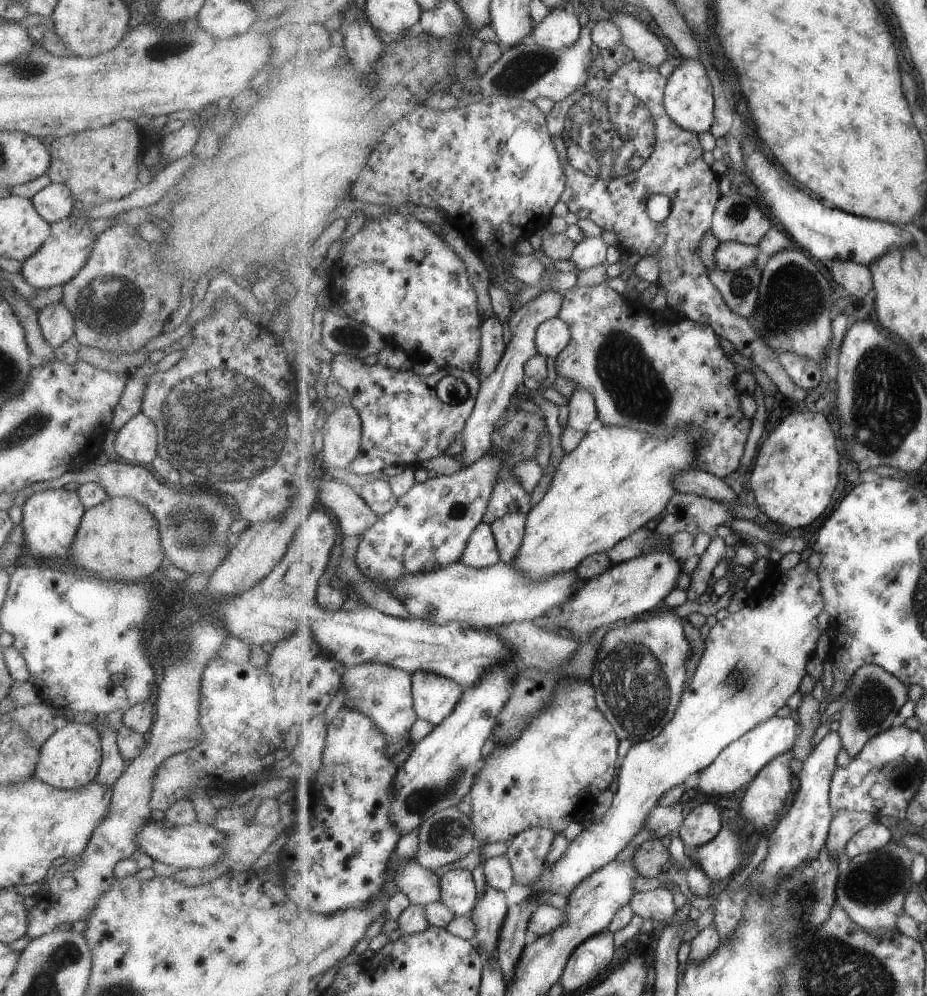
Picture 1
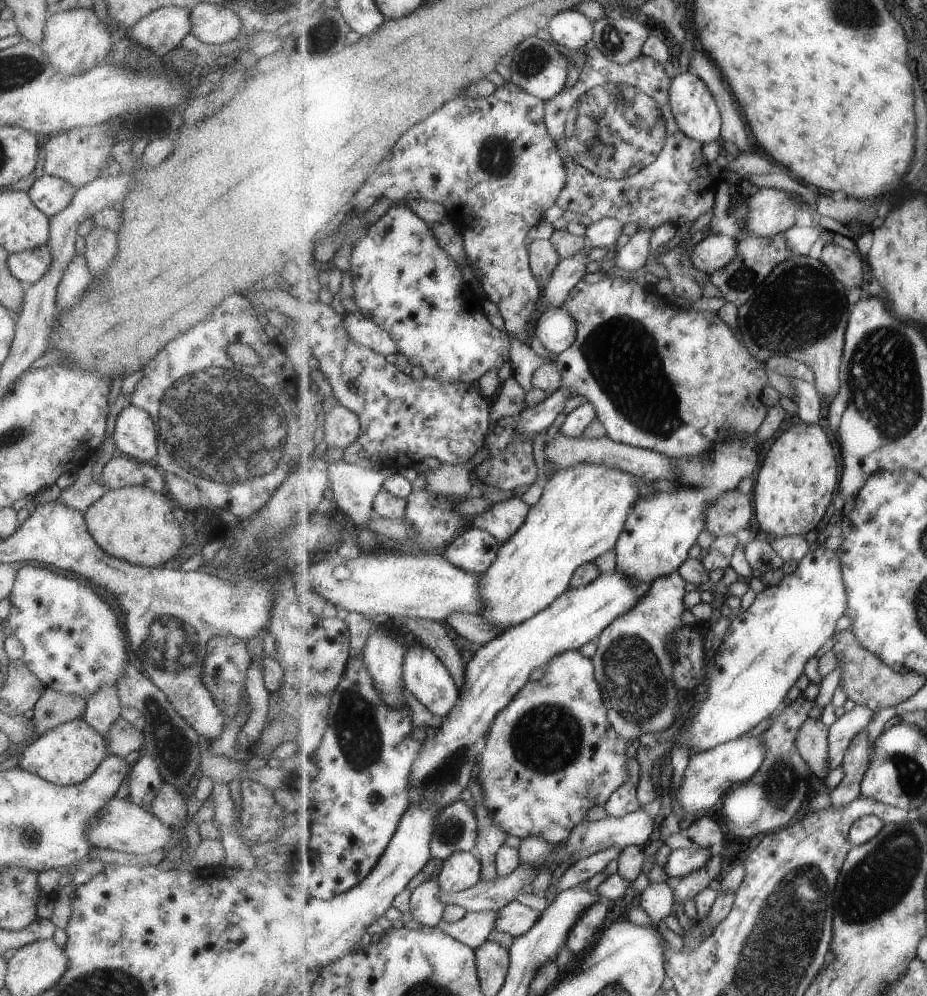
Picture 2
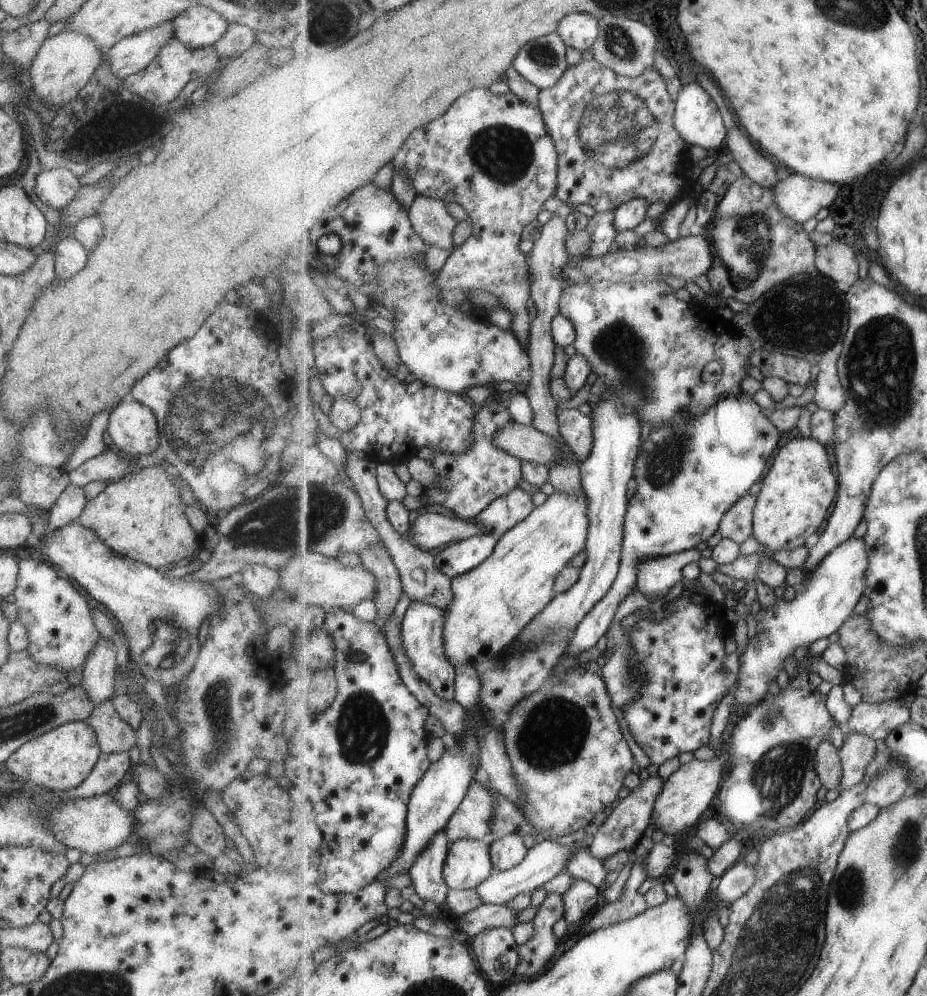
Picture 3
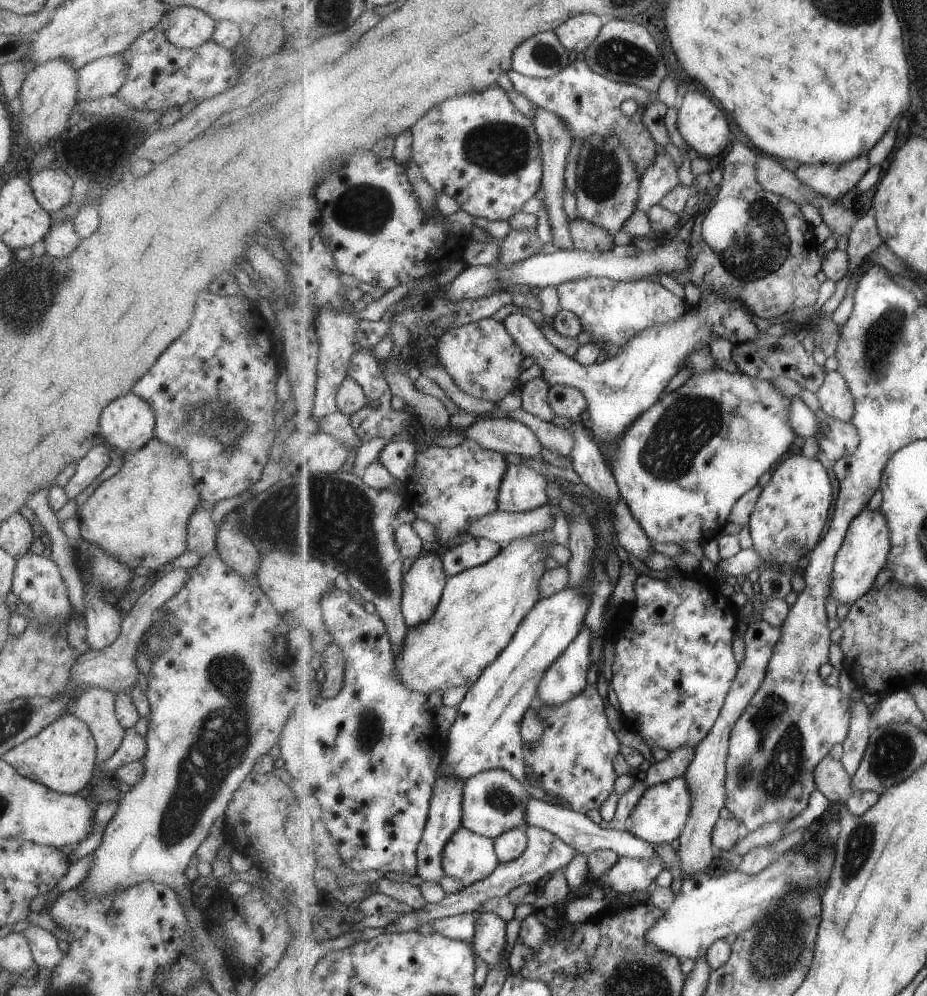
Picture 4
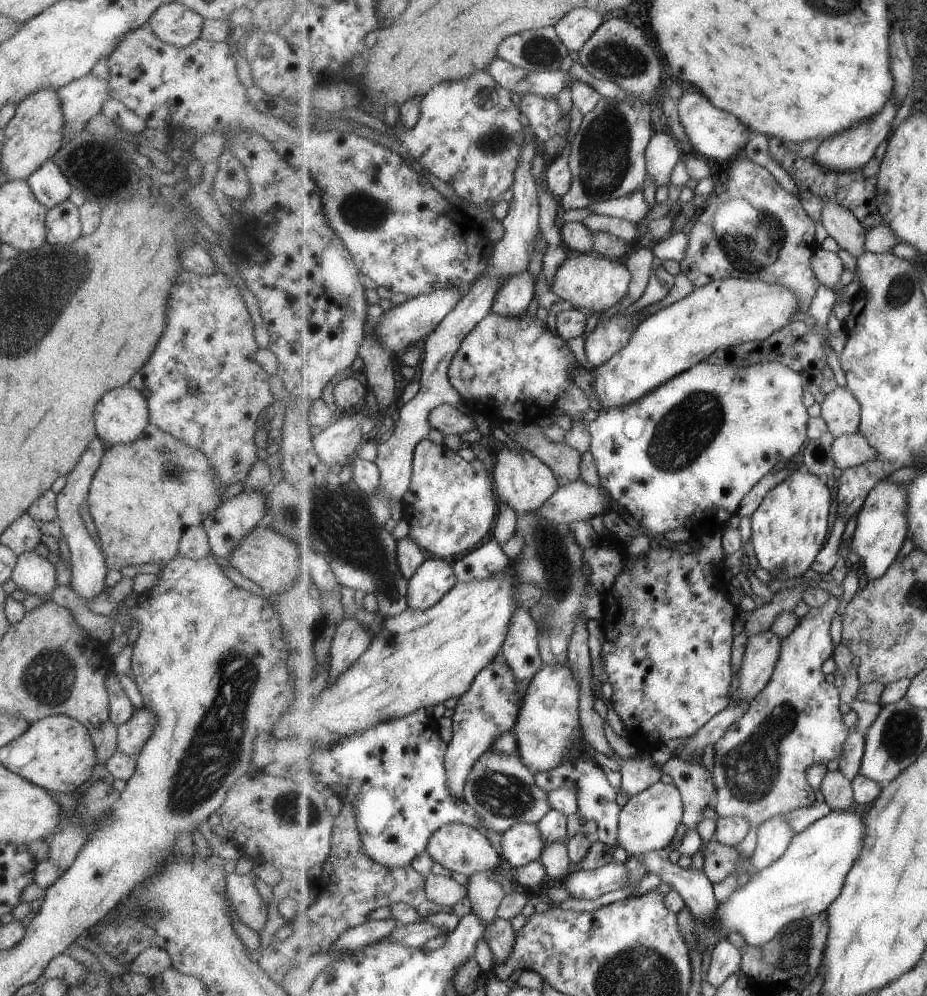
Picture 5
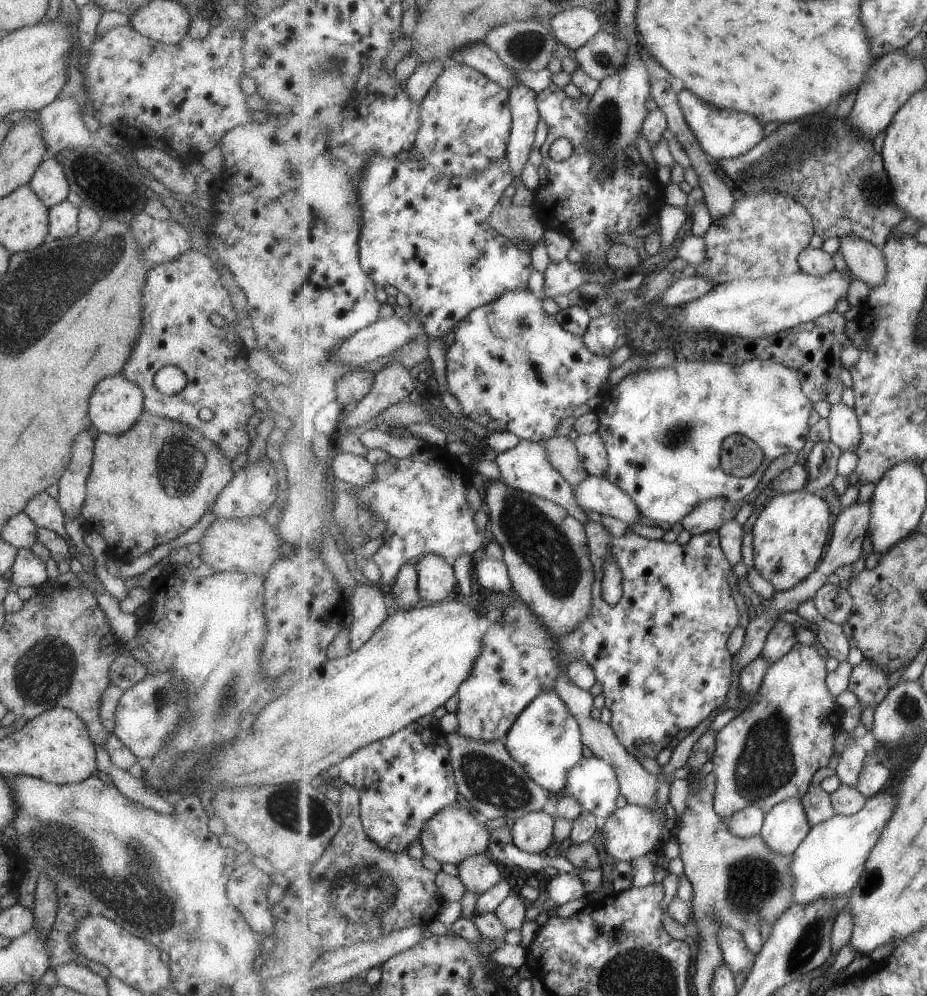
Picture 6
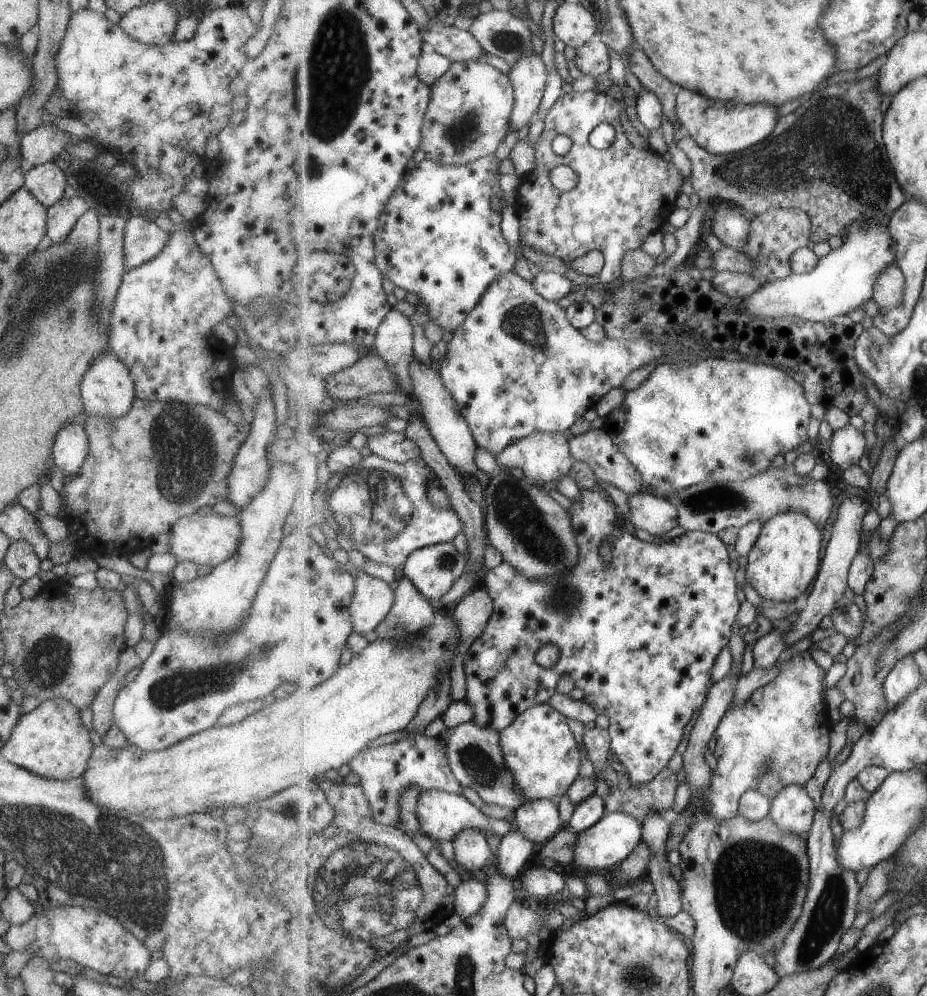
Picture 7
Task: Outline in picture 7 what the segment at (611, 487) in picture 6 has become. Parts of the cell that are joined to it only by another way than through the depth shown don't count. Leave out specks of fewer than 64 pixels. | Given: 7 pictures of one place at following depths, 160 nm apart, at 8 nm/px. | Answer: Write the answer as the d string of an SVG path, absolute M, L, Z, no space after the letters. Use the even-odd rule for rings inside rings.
M637 493L628 498L631 526L655 536L663 536L673 530L677 520L677 505L669 499L657 497L649 493Z

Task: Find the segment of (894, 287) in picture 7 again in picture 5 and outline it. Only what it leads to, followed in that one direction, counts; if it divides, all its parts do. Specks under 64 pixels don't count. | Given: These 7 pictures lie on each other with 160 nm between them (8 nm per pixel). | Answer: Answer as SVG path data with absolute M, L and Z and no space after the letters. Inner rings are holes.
M826 203L822 212L822 222L827 233L853 257L866 253L866 228L849 209L838 203Z

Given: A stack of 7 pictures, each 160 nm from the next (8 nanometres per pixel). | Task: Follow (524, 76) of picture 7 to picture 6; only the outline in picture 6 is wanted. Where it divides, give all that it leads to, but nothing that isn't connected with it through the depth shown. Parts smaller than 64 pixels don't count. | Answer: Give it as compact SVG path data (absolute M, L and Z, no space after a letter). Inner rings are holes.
M521 84L513 86L513 90L510 90L514 122L513 128L511 128L510 149L507 158L511 162L511 172L513 172L515 187L518 189L514 198L515 203L528 202L528 193L523 189L521 172L531 156L531 147L535 144L537 122L541 120L537 94L531 88Z

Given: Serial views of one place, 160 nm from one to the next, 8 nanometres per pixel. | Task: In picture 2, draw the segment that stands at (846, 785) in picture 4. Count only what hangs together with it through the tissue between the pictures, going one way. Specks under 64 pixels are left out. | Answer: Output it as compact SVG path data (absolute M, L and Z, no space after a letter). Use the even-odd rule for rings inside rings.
M809 719L799 731L797 743L812 772L821 780L829 776L832 770L829 756L830 726L823 724L821 719Z

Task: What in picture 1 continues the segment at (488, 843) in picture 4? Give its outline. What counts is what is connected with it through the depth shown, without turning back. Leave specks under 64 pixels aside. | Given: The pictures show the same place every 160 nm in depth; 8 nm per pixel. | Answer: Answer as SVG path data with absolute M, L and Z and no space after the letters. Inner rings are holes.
M451 869L439 879L439 884L442 888L442 902L456 916L470 914L480 899L473 874L469 870Z

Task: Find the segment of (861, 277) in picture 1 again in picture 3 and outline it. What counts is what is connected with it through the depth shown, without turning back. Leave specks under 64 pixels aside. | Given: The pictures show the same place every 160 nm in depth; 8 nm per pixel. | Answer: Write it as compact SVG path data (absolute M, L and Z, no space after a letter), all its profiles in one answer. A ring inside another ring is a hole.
M835 242L831 245L820 246L817 250L816 265L836 282L845 282L849 287L859 279L859 260L851 246Z

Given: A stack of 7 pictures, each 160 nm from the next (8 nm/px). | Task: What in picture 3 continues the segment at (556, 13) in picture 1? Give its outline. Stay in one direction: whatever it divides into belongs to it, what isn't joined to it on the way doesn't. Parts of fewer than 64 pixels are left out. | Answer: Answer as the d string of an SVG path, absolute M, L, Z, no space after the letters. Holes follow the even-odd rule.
M569 14L559 26L559 34L568 46L579 50L592 48L600 31L600 22L593 14Z

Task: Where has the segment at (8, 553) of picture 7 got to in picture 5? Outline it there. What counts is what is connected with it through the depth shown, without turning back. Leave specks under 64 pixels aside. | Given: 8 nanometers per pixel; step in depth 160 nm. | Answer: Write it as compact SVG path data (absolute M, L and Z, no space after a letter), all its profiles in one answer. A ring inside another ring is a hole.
M34 551L16 555L16 563L13 567L10 579L17 589L26 594L46 595L53 597L56 584L55 567Z

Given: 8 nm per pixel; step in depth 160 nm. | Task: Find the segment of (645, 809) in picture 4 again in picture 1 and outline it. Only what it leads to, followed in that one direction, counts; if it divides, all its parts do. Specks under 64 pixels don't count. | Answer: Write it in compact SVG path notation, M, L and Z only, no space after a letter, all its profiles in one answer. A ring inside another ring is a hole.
M789 715L784 718L774 716L744 734L738 741L732 742L719 753L713 764L699 774L700 781L696 791L692 794L693 798L701 800L717 794L725 796L745 784L751 784L771 760L794 748L799 727L798 720L795 720L793 716Z

